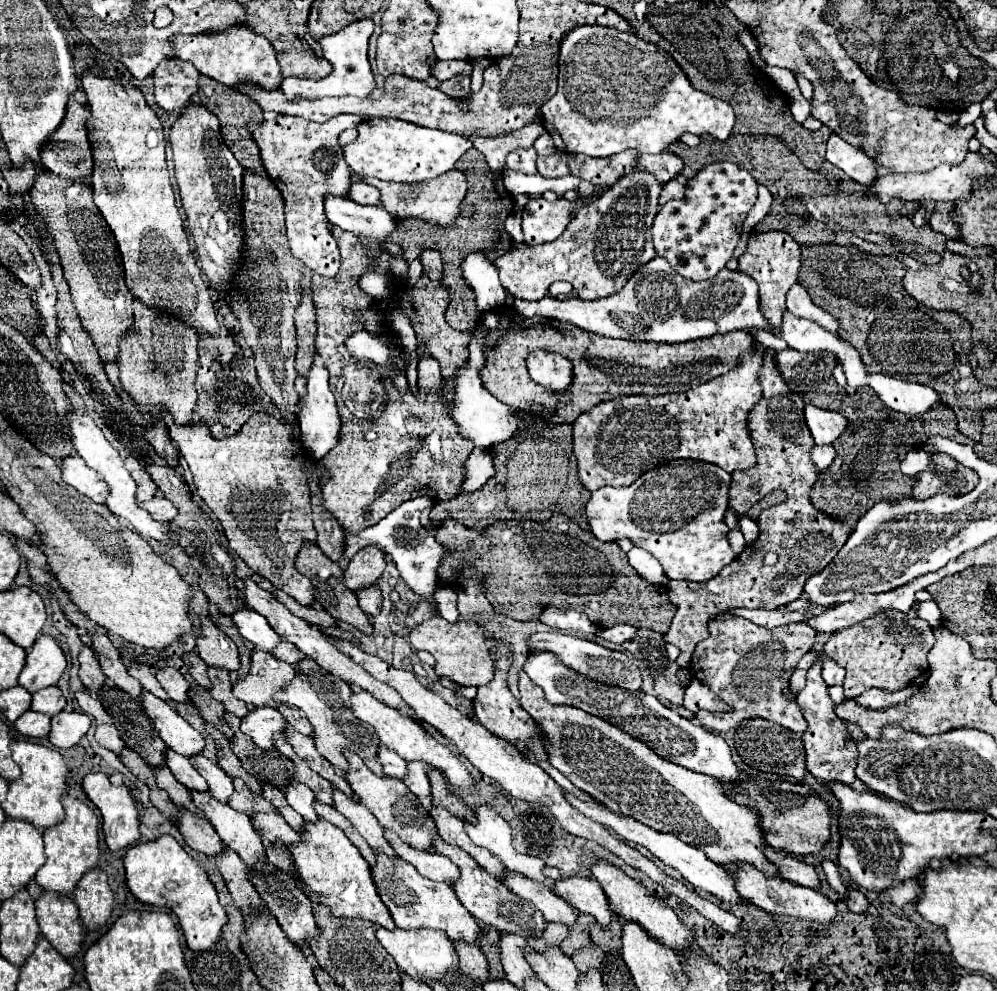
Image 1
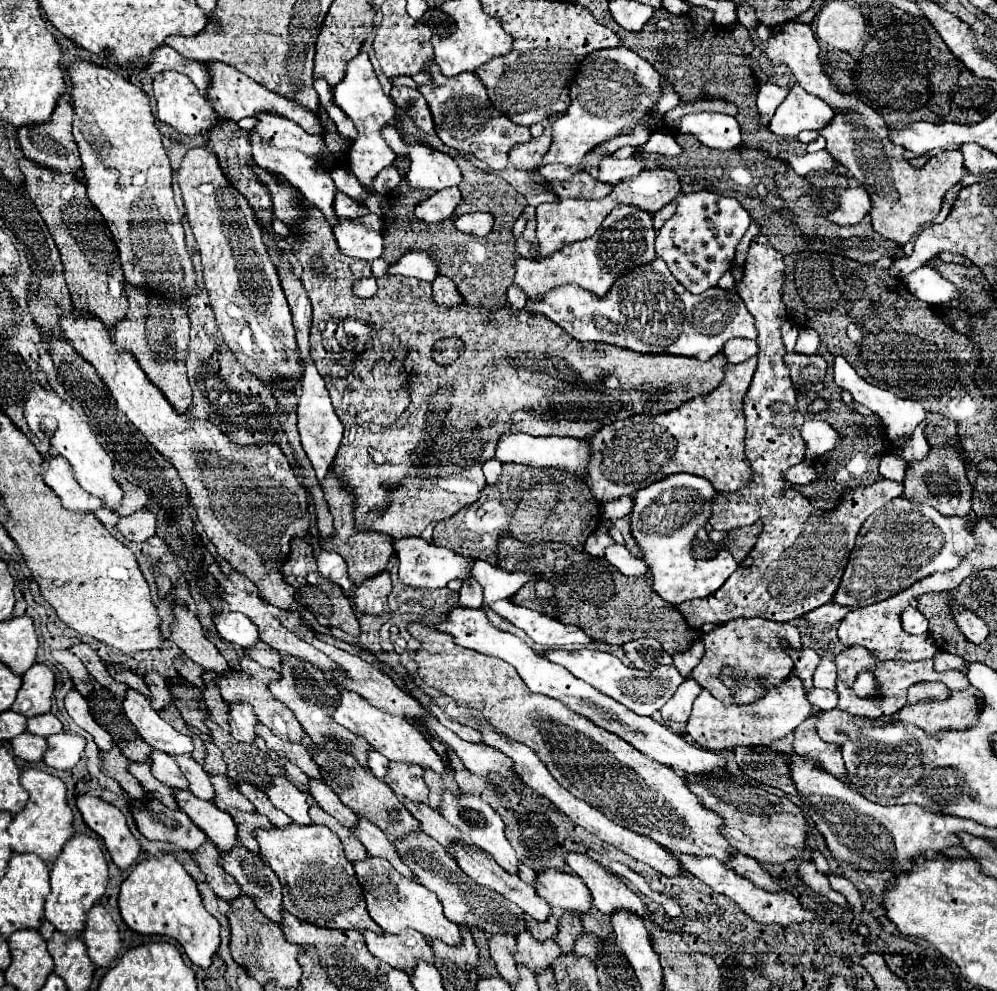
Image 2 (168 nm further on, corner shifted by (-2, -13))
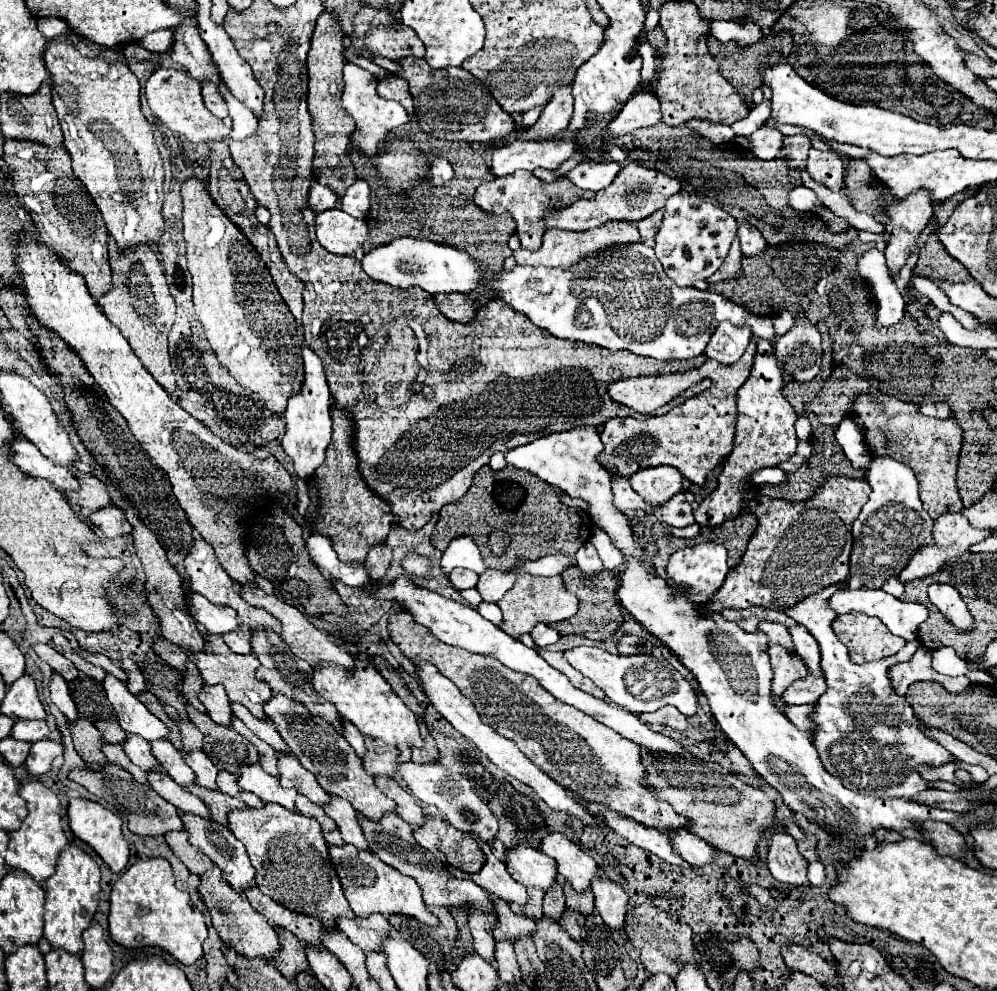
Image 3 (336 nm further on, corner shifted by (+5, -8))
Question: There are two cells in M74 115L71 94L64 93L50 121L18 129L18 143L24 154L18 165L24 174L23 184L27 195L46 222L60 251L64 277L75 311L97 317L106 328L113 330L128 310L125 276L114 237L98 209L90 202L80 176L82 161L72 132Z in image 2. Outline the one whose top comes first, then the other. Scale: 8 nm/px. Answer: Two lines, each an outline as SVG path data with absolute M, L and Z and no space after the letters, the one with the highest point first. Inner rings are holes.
M64 93L58 100L54 115L50 121L43 124L35 124L34 127L23 127L18 129L18 143L22 149L24 157L44 166L45 168L53 169L60 174L81 174L82 161L73 136L72 121L74 119L74 107L71 94Z
M23 157L18 162L21 173L24 174L25 188L31 203L35 205L54 238L61 262L64 267L64 277L75 311L81 315L97 317L106 328L113 330L119 321L123 320L128 310L128 300L124 291L125 276L114 237L102 218L98 209L90 202L87 188L80 174L60 174L53 169L45 168Z

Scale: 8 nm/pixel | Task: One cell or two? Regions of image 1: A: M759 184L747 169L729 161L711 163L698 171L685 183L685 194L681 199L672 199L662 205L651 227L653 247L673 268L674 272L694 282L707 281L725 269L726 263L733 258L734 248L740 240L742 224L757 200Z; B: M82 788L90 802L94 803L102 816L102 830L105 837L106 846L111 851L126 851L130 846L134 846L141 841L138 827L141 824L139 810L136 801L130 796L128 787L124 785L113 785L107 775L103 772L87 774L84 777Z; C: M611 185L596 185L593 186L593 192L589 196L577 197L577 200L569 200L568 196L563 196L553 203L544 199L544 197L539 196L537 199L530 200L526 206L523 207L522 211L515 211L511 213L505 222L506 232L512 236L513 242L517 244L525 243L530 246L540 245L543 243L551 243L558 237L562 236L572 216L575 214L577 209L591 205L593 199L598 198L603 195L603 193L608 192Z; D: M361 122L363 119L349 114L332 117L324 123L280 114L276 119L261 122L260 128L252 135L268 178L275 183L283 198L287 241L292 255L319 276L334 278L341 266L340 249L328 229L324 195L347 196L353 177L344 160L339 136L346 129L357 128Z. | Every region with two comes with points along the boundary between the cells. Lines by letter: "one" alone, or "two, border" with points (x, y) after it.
A: one
B: one
C: two, border (521, 211), (520, 227), (523, 241)
D: one

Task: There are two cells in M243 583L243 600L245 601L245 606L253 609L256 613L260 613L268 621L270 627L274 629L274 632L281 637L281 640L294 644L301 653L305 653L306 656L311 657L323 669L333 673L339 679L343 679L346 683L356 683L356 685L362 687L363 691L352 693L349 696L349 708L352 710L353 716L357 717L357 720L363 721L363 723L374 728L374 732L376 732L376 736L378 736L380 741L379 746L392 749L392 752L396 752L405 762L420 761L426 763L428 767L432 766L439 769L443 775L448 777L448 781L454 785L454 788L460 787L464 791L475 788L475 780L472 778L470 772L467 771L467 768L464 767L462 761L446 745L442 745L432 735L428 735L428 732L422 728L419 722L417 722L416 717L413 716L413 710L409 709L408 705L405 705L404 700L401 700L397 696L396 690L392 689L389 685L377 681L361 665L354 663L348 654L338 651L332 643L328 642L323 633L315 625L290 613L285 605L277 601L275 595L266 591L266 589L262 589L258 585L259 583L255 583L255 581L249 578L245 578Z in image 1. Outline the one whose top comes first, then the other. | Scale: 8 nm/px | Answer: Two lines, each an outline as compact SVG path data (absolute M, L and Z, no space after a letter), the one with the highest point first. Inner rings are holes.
M245 578L243 583L243 600L245 601L245 606L249 609L253 609L256 613L260 613L260 615L268 621L270 627L274 629L274 632L281 637L281 640L288 641L289 644L294 644L301 653L305 653L306 656L311 657L312 660L319 663L323 669L333 673L333 675L336 675L339 679L343 679L346 683L356 683L356 685L362 687L362 690L371 693L371 695L380 700L381 703L393 707L398 713L404 715L404 717L411 717L413 720L416 720L416 717L413 716L413 710L409 709L408 705L405 705L404 700L401 700L401 698L397 696L396 690L392 689L389 685L377 681L376 678L370 675L361 665L354 663L348 654L338 651L332 643L328 642L323 633L321 633L315 625L290 613L285 605L277 601L275 595L266 591L266 589L262 589L262 587L258 585L259 583L255 583L255 581L249 578Z
M363 690L358 691L358 693L352 693L349 696L349 702L349 708L352 710L353 716L374 728L374 732L376 732L376 736L378 736L380 741L379 746L392 749L392 752L396 752L405 762L420 761L426 763L428 767L432 766L439 769L443 775L448 777L448 781L454 785L454 788L460 787L464 791L475 788L475 780L470 772L467 771L467 768L464 767L462 761L446 745L442 745L432 735L428 735L428 732L422 728L417 720L413 720L411 717L404 717L393 707L389 707L374 698L368 691Z

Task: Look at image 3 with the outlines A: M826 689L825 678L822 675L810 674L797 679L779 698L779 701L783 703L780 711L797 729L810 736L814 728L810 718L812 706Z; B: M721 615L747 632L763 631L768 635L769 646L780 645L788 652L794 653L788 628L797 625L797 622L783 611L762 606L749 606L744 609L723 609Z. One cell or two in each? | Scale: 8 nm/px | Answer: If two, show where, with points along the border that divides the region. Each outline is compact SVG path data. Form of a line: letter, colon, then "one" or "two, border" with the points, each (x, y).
A: two, border (783, 705), (803, 703), (812, 705)
B: two, border (787, 628), (781, 622), (763, 620), (757, 626), (758, 629)

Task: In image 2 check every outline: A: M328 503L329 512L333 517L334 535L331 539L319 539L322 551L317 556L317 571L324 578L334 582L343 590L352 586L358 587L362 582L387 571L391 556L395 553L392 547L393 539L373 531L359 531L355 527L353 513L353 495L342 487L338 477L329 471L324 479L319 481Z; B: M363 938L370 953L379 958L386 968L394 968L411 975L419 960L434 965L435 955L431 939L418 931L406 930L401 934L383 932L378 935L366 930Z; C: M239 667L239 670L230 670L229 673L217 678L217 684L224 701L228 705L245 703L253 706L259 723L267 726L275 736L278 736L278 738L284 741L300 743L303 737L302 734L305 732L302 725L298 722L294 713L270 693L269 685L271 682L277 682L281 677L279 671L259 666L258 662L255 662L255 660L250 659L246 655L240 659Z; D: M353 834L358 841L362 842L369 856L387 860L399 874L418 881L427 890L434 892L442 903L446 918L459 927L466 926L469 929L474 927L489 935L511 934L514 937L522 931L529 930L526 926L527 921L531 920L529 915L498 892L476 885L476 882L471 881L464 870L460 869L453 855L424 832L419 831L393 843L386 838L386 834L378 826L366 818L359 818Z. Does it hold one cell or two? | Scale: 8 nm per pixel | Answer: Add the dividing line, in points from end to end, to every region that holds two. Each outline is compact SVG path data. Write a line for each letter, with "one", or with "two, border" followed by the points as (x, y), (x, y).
A: two, border (322, 549), (335, 551), (345, 561), (347, 576), (352, 585)
B: one
C: one
D: two, border (394, 843), (393, 846), (398, 855), (417, 880)

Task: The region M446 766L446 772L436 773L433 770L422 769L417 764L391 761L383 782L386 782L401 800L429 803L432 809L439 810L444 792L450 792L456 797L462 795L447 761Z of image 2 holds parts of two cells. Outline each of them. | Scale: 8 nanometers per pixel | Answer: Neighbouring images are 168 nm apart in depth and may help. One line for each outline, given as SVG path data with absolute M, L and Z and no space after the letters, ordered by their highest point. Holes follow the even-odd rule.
M391 761L383 782L399 799L429 803L429 789L423 780L424 769L417 764Z
M446 761L446 772L436 773L433 770L424 769L423 780L429 789L429 806L434 810L439 810L440 803L444 798L444 792L460 797L462 792L455 782L454 772Z

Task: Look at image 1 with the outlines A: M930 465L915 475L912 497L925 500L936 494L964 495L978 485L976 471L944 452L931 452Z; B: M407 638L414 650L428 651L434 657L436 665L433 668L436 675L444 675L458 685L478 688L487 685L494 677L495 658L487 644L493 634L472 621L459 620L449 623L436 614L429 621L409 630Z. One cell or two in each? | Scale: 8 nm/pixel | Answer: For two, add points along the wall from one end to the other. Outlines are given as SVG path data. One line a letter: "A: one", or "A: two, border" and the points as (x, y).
A: one
B: one

